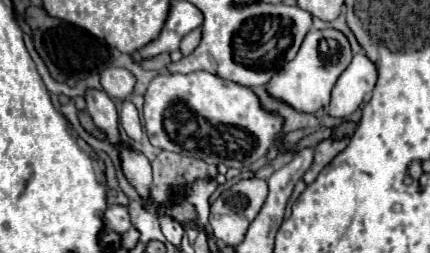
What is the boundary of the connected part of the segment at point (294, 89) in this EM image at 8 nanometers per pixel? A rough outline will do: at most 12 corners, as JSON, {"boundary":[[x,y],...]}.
{"boundary":[[310,29],[268,89],[302,113],[330,103],[352,61],[338,29]]}

